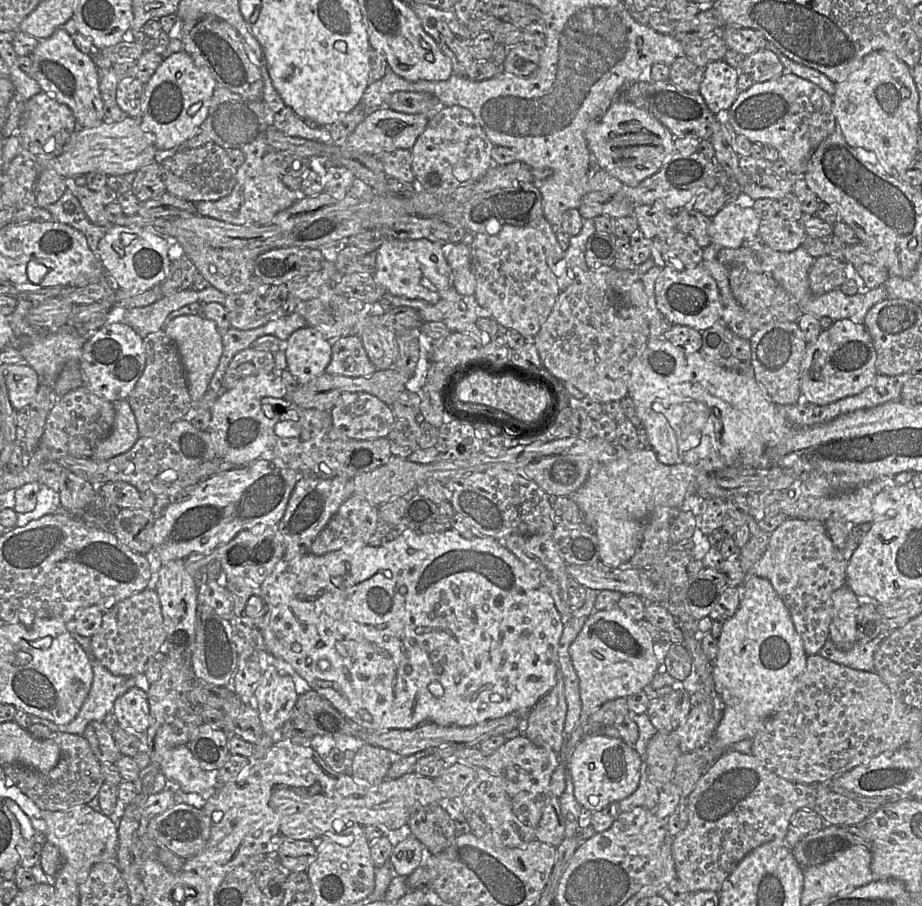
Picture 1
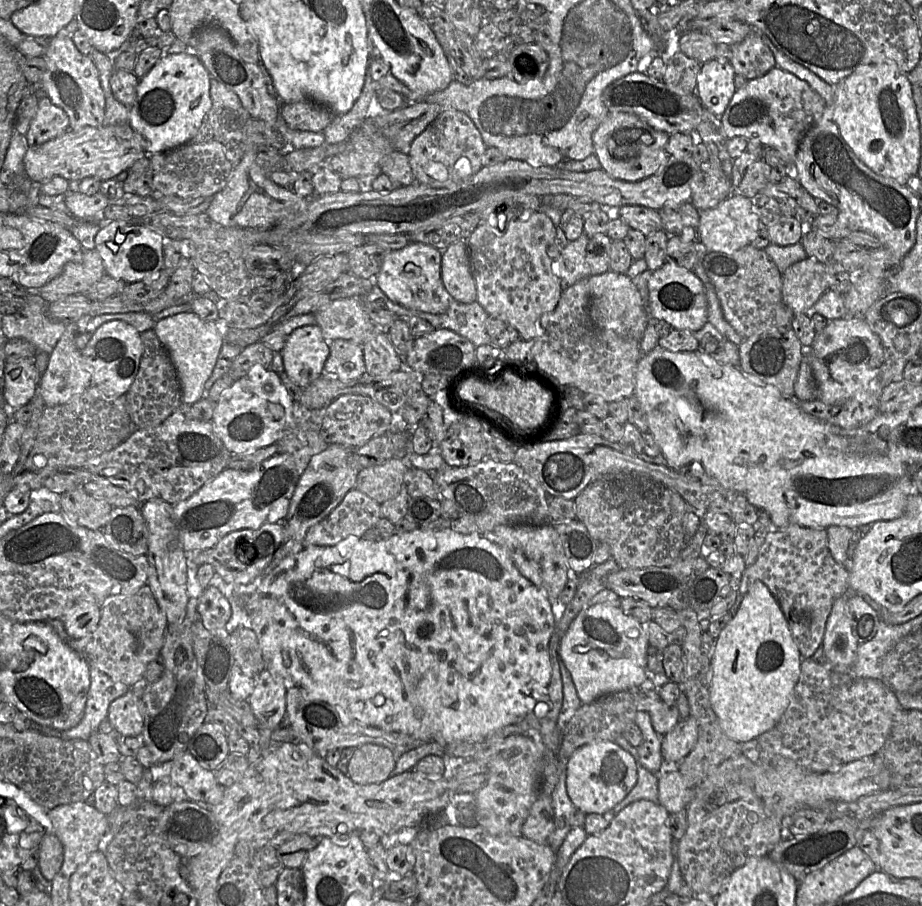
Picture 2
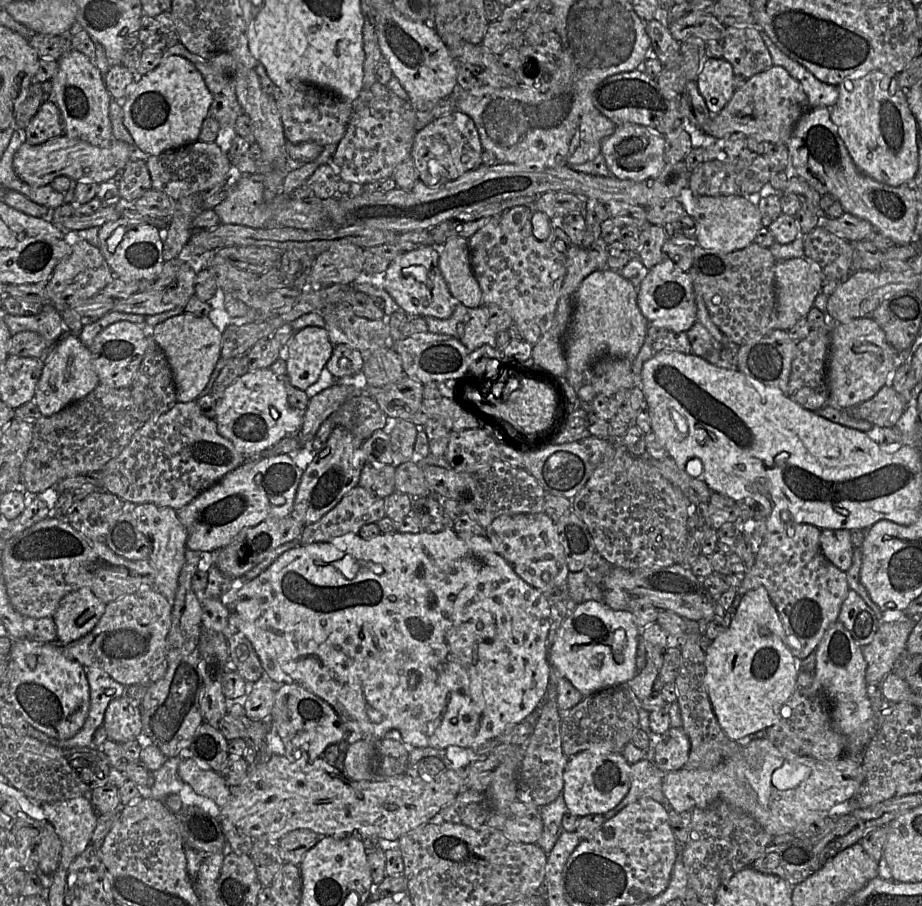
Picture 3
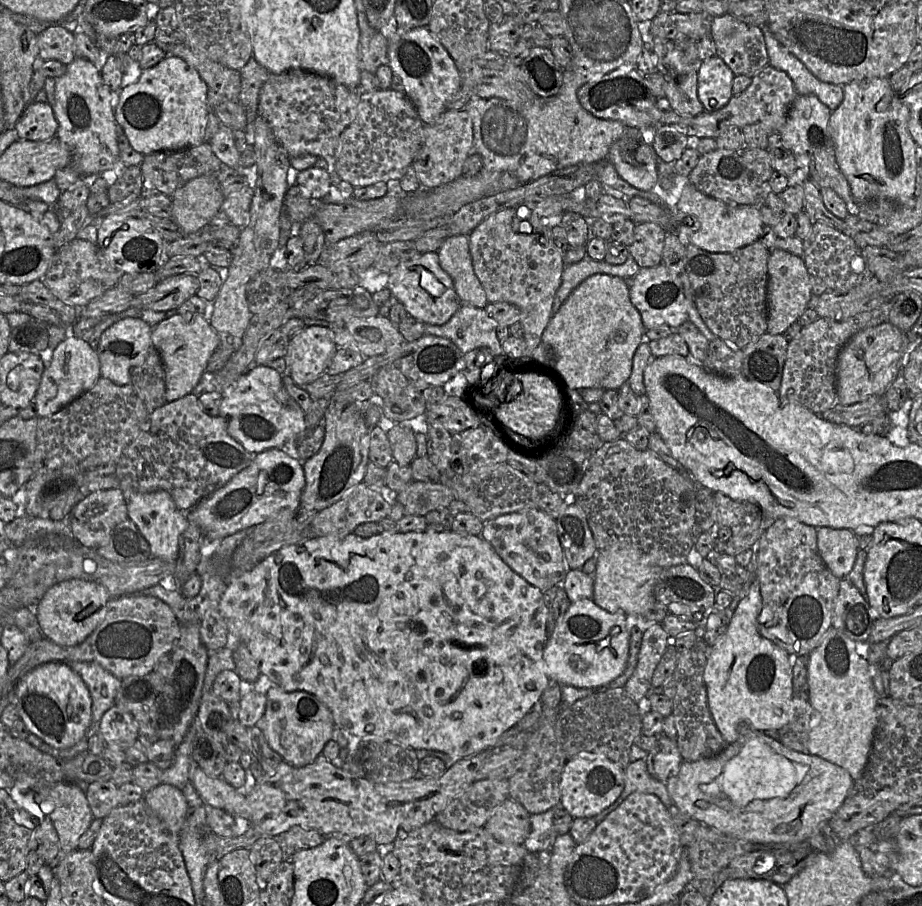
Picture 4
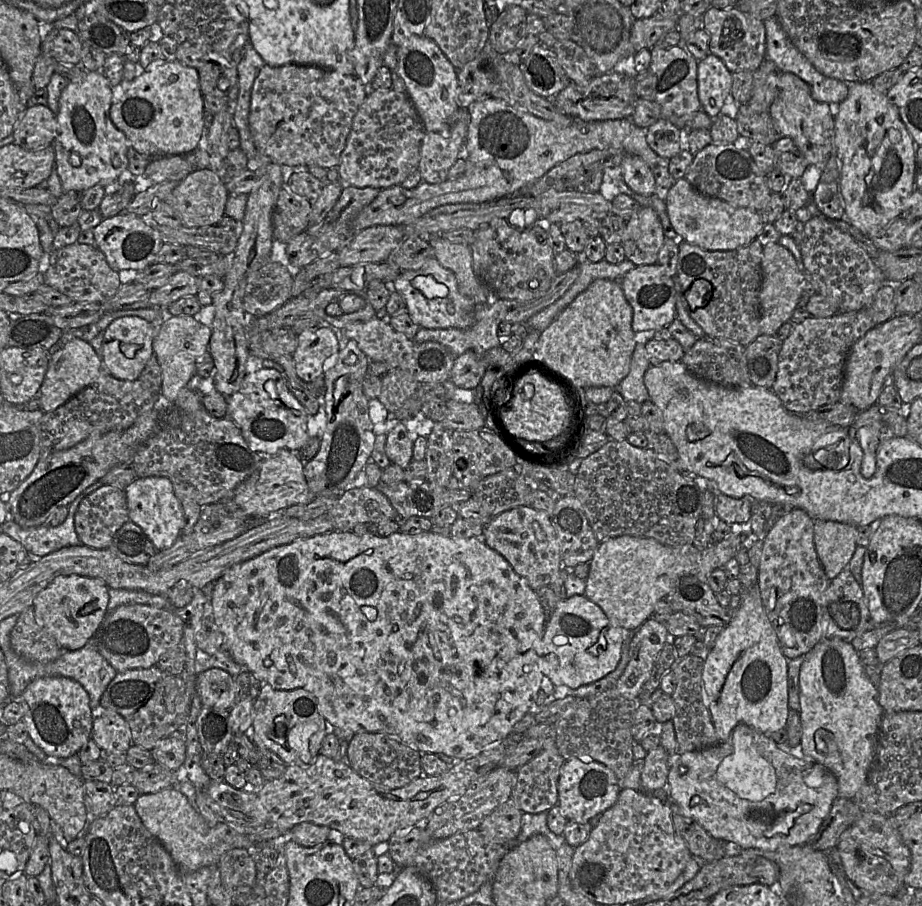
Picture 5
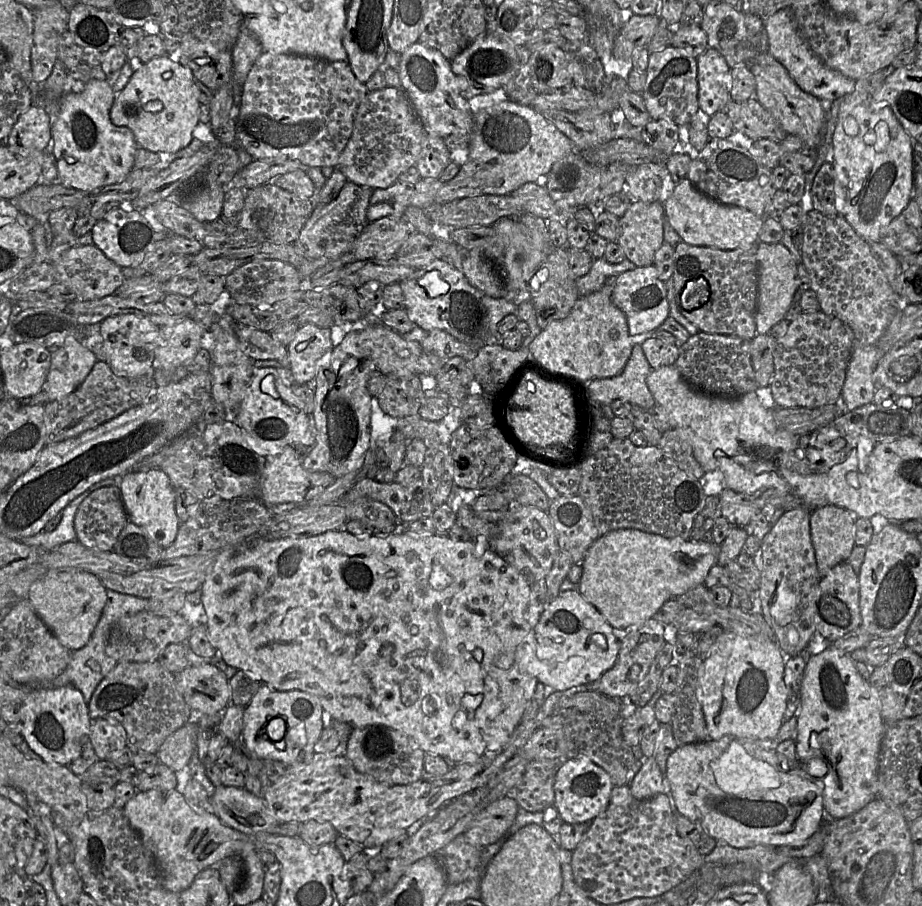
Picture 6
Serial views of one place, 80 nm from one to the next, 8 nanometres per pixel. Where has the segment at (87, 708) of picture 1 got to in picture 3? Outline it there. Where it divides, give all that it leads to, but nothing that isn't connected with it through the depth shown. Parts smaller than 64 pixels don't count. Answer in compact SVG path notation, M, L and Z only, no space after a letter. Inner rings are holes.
M86 667L85 672L90 688L90 708L87 719L79 732L69 739L59 740L31 726L27 733L28 736L62 749L92 746L94 733L102 726L108 705L124 695L126 686L98 668Z

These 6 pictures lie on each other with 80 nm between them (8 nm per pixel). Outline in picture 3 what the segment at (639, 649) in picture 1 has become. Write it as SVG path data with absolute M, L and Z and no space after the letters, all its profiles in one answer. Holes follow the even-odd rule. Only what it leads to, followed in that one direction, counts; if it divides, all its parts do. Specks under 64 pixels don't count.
M586 601L578 604L559 628L554 643L548 651L552 670L567 679L584 697L606 688L628 682L636 675L636 652L640 628L633 622L628 610L613 610L603 602Z

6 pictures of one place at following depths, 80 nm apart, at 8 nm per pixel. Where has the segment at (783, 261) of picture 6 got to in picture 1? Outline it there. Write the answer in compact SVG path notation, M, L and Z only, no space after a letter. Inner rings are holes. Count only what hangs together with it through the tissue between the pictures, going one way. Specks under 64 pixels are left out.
M825 255L816 258L808 274L812 295L822 295L839 287L853 278L854 269L846 261Z

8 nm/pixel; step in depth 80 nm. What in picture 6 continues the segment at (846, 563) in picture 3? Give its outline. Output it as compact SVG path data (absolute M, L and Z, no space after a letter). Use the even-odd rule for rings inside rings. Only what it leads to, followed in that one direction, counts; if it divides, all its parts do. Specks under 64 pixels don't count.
M826 505L811 510L811 541L820 578L824 577L837 564L848 560L853 547L856 545L854 541L855 519L856 516L853 513L835 505Z

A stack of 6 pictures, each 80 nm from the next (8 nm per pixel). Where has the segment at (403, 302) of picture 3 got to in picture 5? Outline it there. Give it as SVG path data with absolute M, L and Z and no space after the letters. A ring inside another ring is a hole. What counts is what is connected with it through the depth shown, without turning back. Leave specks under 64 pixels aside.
M435 256L418 269L401 271L390 287L403 297L411 319L422 328L467 329L475 322L477 302L460 292L454 273L444 268Z

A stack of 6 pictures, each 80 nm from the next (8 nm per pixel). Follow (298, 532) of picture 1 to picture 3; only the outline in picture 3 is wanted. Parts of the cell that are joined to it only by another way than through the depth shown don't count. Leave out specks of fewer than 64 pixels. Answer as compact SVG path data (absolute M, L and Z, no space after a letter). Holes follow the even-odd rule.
M335 427L325 447L316 453L304 470L289 516L304 526L314 523L333 509L351 489L359 485L361 471L367 463L362 448L363 442L346 428Z

